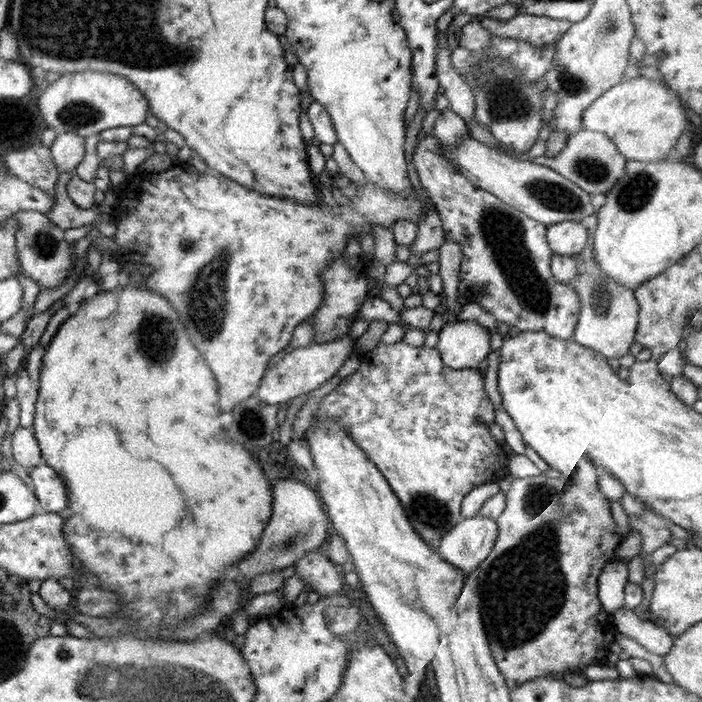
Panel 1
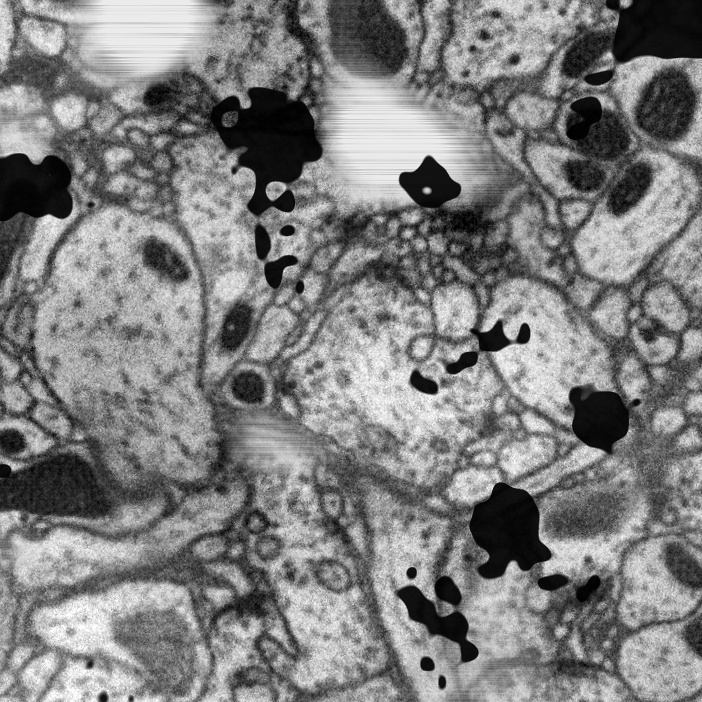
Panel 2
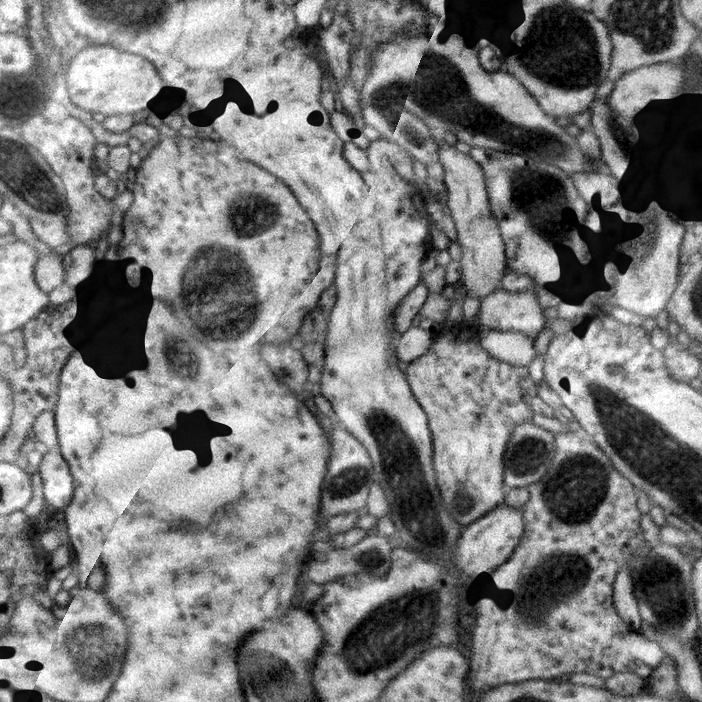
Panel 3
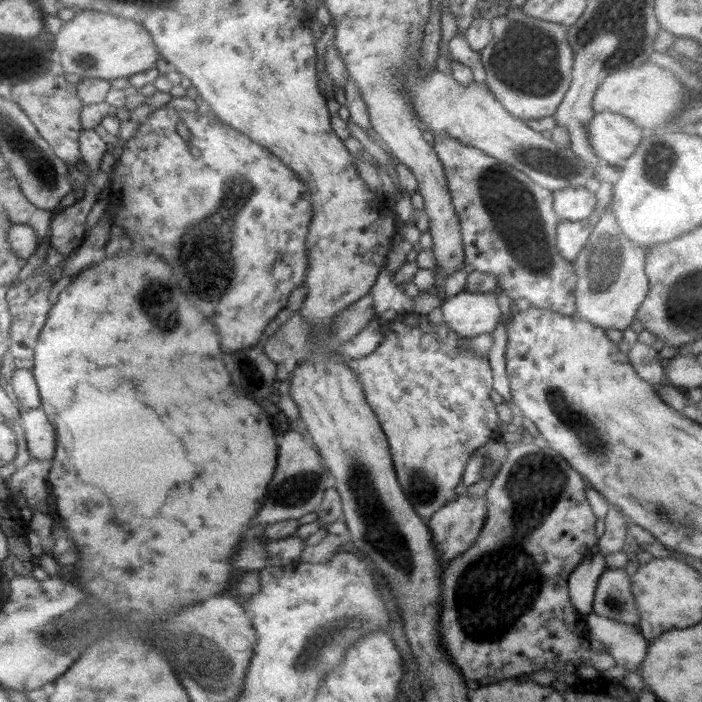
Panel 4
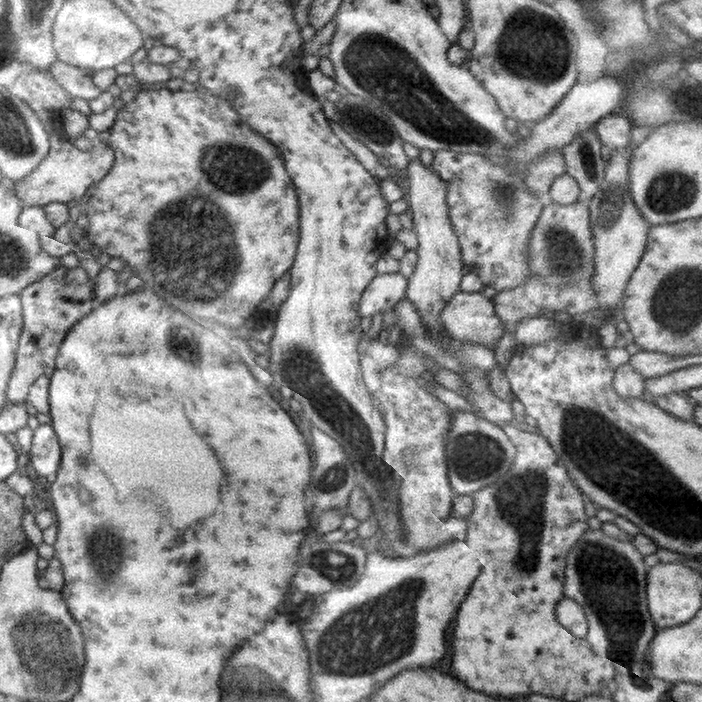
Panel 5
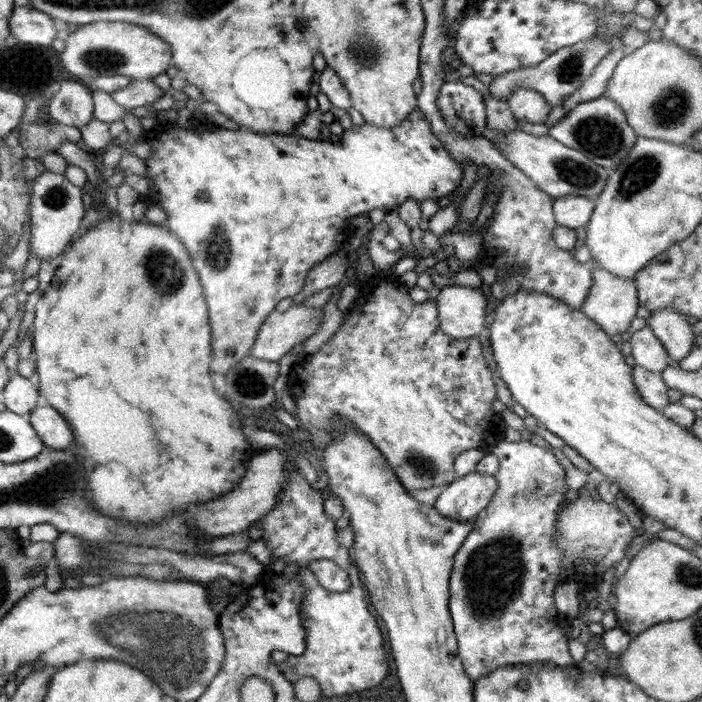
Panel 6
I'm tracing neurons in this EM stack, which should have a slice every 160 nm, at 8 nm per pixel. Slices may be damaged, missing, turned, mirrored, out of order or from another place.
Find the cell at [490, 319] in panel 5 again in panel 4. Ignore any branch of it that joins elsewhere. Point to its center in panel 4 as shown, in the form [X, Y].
[470, 315]

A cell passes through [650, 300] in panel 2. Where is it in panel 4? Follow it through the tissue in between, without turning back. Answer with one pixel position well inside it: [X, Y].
[685, 373]

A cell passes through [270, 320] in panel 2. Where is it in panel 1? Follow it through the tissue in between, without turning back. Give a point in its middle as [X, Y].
[302, 371]

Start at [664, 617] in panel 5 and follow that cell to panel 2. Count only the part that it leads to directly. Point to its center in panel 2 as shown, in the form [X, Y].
[664, 577]

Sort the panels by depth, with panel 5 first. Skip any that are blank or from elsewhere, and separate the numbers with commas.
5, 3, 4, 1, 6, 2

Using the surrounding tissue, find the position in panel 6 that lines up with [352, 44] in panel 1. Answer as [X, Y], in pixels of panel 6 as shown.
[371, 4]

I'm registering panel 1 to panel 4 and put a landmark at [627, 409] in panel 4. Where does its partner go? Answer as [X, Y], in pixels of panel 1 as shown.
[647, 408]

